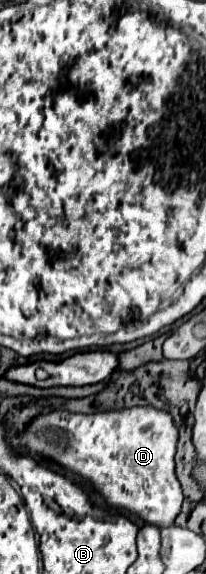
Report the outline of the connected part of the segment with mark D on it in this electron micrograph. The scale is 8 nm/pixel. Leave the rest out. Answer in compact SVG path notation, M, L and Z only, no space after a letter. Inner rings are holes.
M132 407L96 415L52 411L36 417L20 435L34 459L48 457L70 473L90 481L112 507L136 513L150 525L174 523L182 505L182 489L174 473L178 429L168 413L152 407ZM56 439L56 441L52 441ZM44 443L50 443L44 447Z

